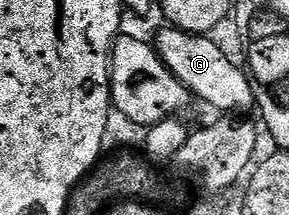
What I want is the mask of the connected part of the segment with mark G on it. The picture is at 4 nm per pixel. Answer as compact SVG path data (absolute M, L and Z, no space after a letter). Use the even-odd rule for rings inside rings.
M165 27L158 33L156 50L159 59L168 67L185 89L190 90L195 98L207 101L214 109L226 115L238 115L241 109L255 108L253 84L245 72L228 63L220 48L216 47L208 35L201 33L186 33L175 27Z

